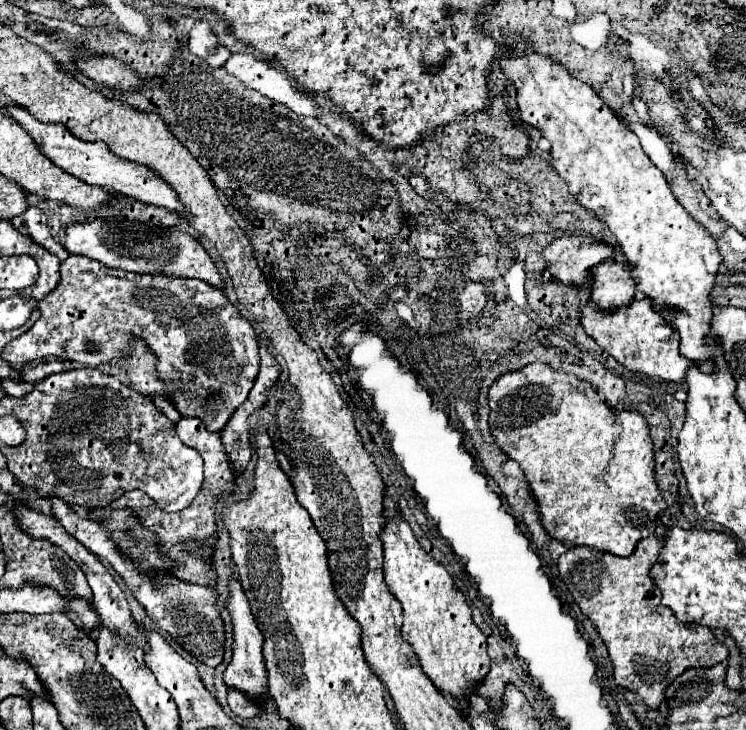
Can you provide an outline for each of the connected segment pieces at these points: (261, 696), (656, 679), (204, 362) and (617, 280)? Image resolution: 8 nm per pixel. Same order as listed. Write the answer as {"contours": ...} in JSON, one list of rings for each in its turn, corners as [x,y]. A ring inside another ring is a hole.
{"contours":[[[[230,577],[228,589],[230,589],[230,595],[228,595],[228,601],[226,601],[226,609],[228,609],[230,617],[232,617],[234,647],[232,647],[232,661],[226,667],[226,671],[224,671],[224,683],[228,687],[246,691],[246,695],[256,697],[258,701],[266,701],[266,695],[268,695],[268,675],[266,675],[264,657],[262,657],[264,637],[262,637],[262,633],[260,633],[260,629],[256,625],[256,619],[254,619],[254,615],[250,611],[246,595],[244,595],[244,589],[242,589],[242,585],[240,585],[240,581],[236,577]]],[[[652,535],[642,539],[628,557],[616,557],[590,547],[574,547],[558,559],[562,581],[574,595],[582,613],[594,623],[608,649],[616,683],[630,689],[652,709],[662,703],[666,685],[684,669],[712,667],[728,657],[728,649],[716,641],[710,629],[682,625],[670,609],[662,607],[660,589],[648,575],[658,559],[660,547],[662,537]]],[[[70,255],[60,267],[60,275],[62,279],[58,287],[38,303],[42,313],[40,319],[32,325],[30,331],[10,341],[2,351],[4,353],[2,357],[10,365],[16,367],[26,361],[42,359],[46,355],[78,361],[90,367],[100,363],[110,363],[112,359],[122,359],[122,349],[126,349],[126,341],[130,339],[130,333],[134,333],[144,341],[148,341],[150,349],[154,349],[154,353],[160,357],[158,373],[164,381],[170,383],[174,405],[184,417],[200,417],[210,431],[220,431],[230,419],[230,415],[236,411],[236,407],[242,405],[242,401],[248,397],[260,369],[256,333],[252,325],[246,321],[246,317],[240,315],[240,311],[226,299],[226,295],[220,289],[200,279],[180,279],[180,277],[148,275],[148,273],[142,275],[142,273],[112,269],[80,255]],[[90,345],[94,347],[94,351],[88,349]],[[210,391],[222,393],[222,397],[224,399],[228,397],[228,401],[224,401],[216,409],[200,409],[200,403]]],[[[604,261],[592,267],[590,301],[598,309],[610,311],[614,307],[630,305],[632,299],[634,299],[634,283],[630,281],[626,263]]]]}

